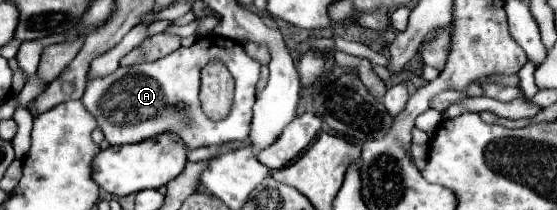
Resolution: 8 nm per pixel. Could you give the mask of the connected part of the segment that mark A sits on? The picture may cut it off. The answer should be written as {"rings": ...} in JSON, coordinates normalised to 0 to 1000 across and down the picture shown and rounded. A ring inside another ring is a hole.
{"rings":[[[368,171],[350,190],[339,229],[325,219],[278,295],[210,324],[189,371],[163,381],[145,486],[171,552],[196,686],[242,686],[253,667],[282,657],[289,638],[314,638],[332,676],[336,714],[364,695],[382,705],[443,667],[465,333],[465,286],[451,276],[440,229],[433,229],[433,200],[397,171]],[[379,286],[400,286],[422,371],[415,533],[393,581],[372,562],[357,486],[357,343]]]}

